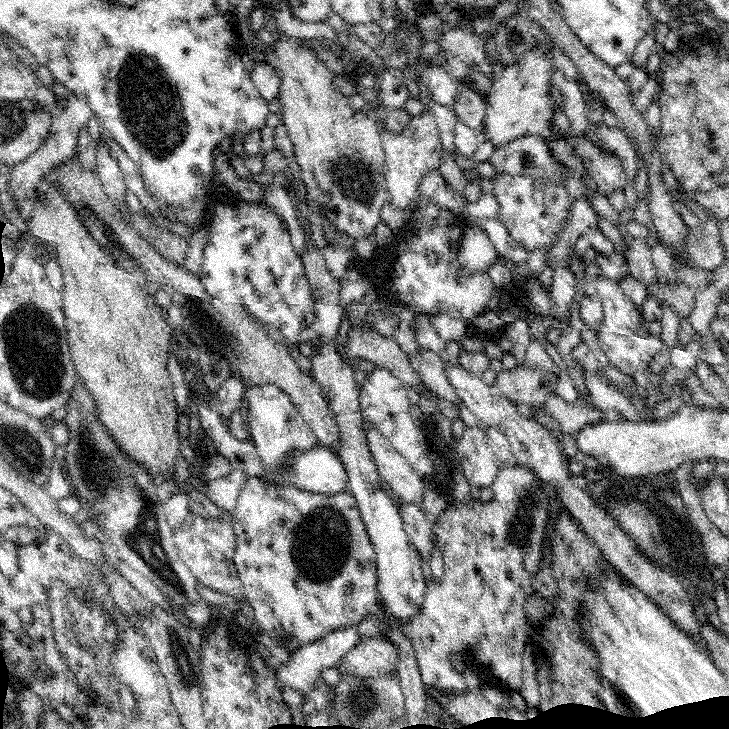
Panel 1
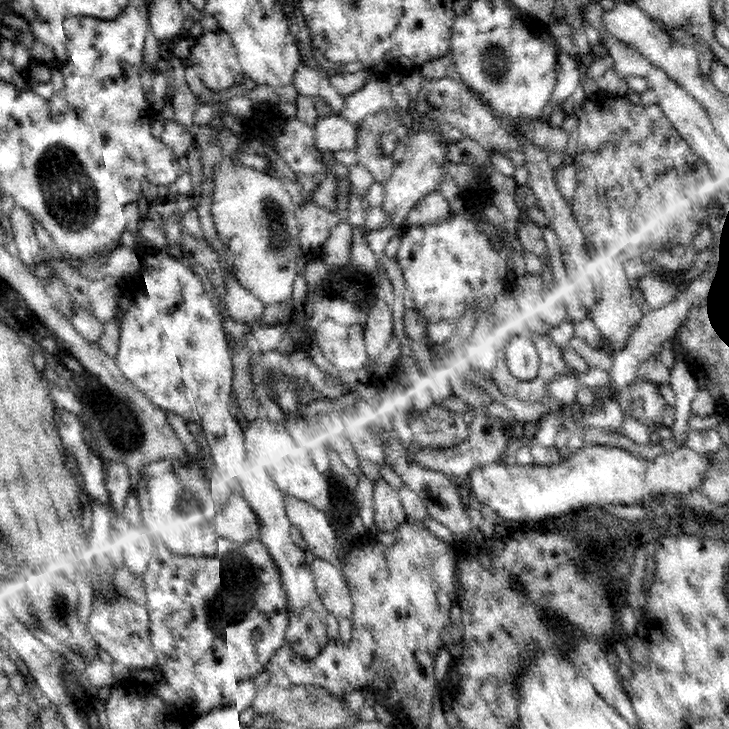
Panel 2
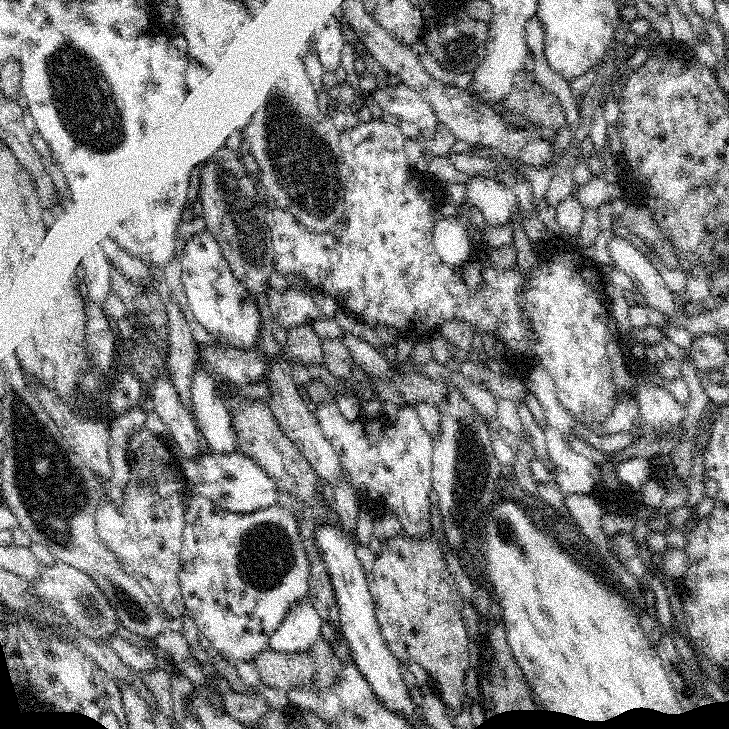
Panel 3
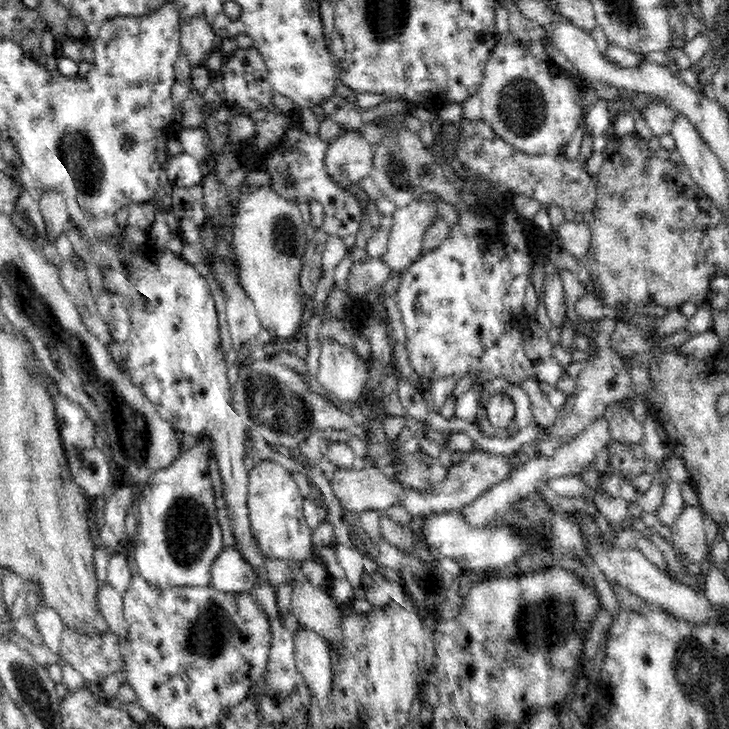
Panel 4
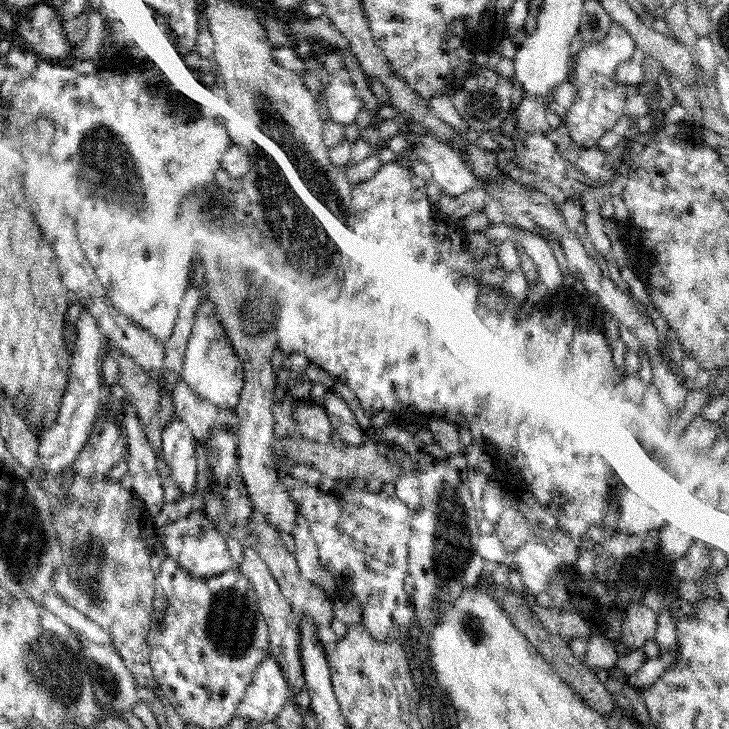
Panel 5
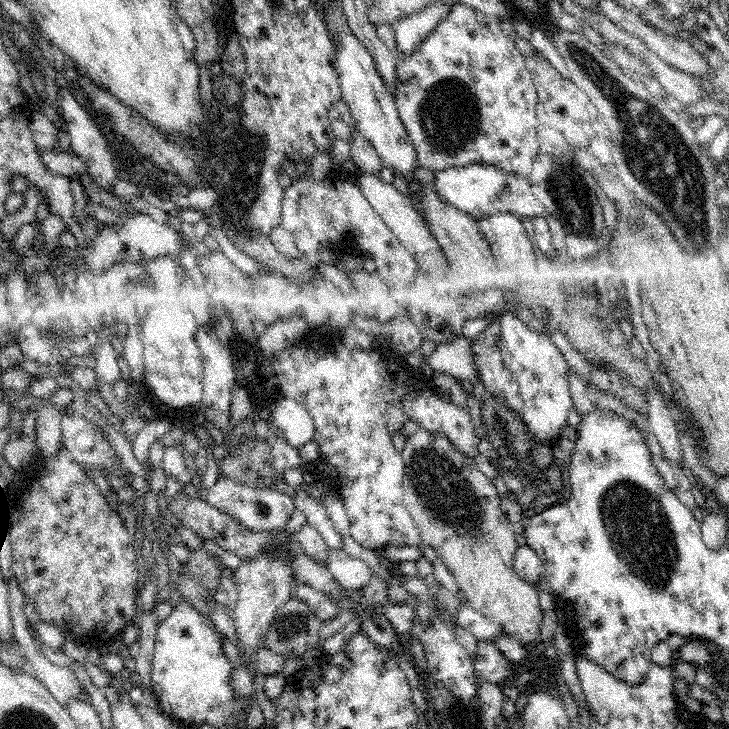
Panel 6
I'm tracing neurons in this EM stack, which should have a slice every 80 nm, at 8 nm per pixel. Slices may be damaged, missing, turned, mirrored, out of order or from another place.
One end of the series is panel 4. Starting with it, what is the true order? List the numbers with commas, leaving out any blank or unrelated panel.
4, 2, 1, 6, 3, 5

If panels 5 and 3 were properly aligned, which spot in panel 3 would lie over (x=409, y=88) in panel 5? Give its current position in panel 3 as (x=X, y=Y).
(x=386, y=44)

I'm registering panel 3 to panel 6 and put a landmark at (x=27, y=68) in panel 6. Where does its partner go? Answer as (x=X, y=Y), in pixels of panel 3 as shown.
(x=676, y=615)

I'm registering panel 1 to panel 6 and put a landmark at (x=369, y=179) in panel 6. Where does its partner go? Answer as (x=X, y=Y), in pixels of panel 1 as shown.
(x=405, y=490)

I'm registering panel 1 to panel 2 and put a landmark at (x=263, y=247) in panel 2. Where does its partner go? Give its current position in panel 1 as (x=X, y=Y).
(x=349, y=184)

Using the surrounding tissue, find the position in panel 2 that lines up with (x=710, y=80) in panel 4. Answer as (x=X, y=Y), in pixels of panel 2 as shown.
(x=677, y=16)

